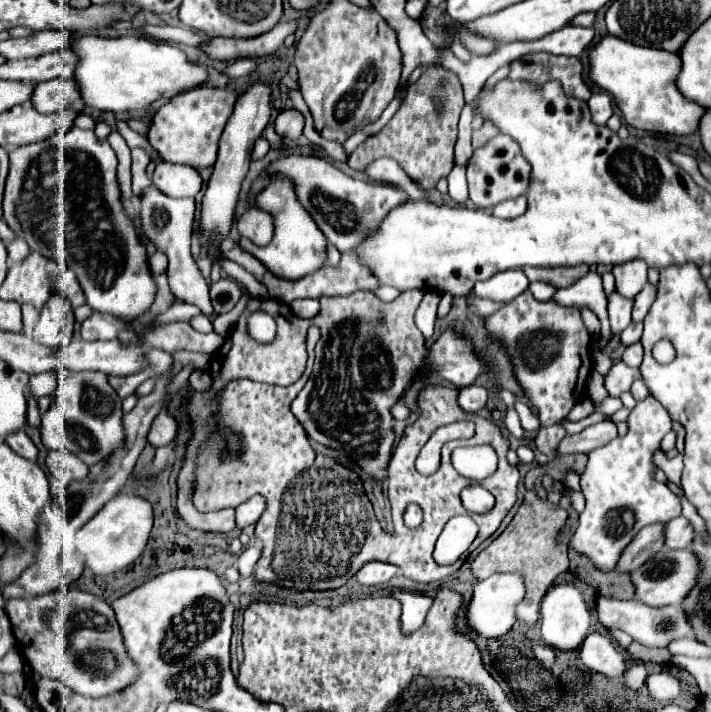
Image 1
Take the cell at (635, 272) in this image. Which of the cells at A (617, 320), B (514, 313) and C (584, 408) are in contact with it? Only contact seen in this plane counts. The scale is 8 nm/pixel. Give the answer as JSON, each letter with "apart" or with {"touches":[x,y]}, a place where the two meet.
{"A":{"touches":[623,296]},"B":"apart","C":"apart"}

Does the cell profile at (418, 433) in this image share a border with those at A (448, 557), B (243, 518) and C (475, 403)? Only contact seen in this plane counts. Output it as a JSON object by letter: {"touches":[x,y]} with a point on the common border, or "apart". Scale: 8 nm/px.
{"A":{"touches":[441,531]},"B":{"touches":[251,496]},"C":{"touches":[464,409]}}

